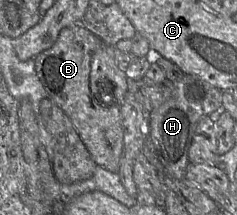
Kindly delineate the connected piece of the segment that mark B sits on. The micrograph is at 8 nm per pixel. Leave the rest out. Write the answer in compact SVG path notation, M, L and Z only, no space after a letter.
M74 24L63 28L54 45L34 58L34 64L47 98L54 101L70 119L93 161L113 173L119 173L124 151L120 105L114 103L114 97L113 104L101 105L90 90L91 60L101 46L107 46L107 52L113 55L118 67L124 71L136 59L131 52L124 53L115 46L105 45L81 24Z

